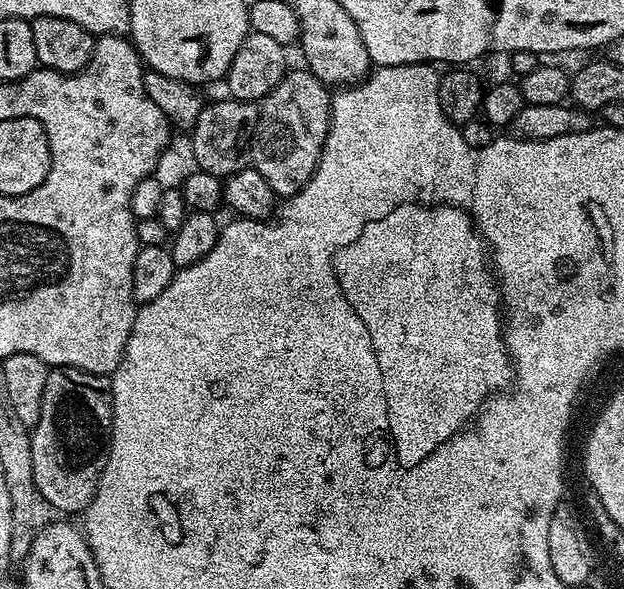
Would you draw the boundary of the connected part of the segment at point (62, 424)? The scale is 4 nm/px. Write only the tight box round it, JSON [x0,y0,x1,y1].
[31,365,113,515]

